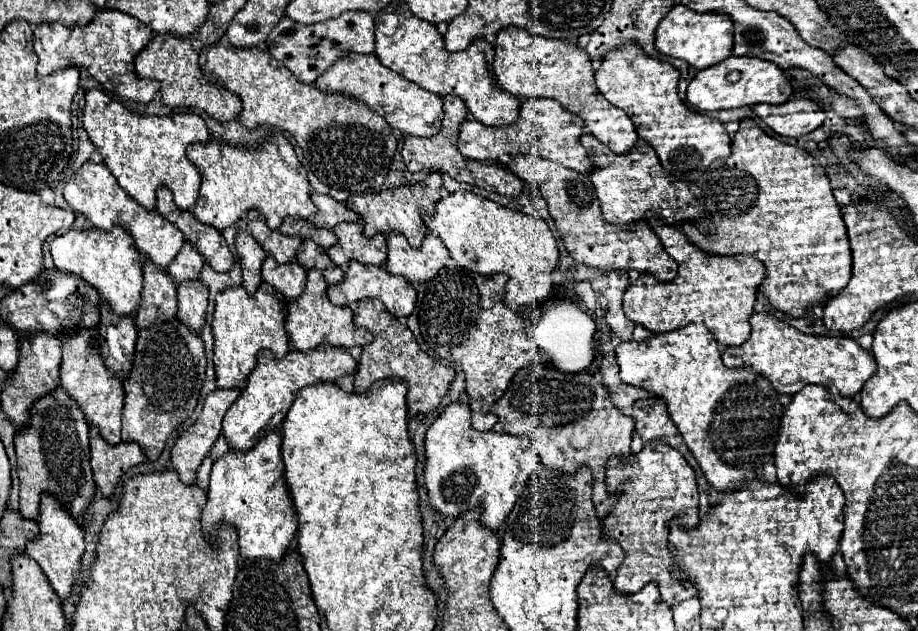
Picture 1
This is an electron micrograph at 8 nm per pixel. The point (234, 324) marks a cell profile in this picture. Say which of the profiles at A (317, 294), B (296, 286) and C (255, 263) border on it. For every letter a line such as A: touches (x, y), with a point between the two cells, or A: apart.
A: touches (285, 328)
B: touches (275, 290)
C: touches (253, 292)

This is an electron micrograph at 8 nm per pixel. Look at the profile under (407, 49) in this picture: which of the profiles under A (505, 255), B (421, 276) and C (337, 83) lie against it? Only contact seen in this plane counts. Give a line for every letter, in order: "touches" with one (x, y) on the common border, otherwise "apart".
A: apart
B: apart
C: touches (405, 77)

